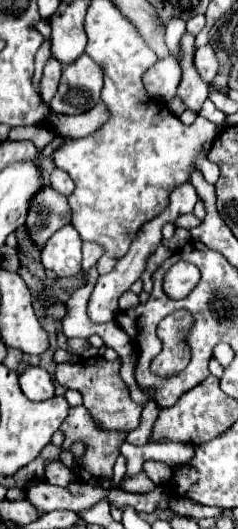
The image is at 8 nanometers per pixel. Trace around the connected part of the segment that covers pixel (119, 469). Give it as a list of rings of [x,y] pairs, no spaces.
[[[119,455],[113,468],[113,477],[111,480],[112,486],[110,489],[117,488],[118,483],[121,481],[126,472],[127,461],[123,455]]]

